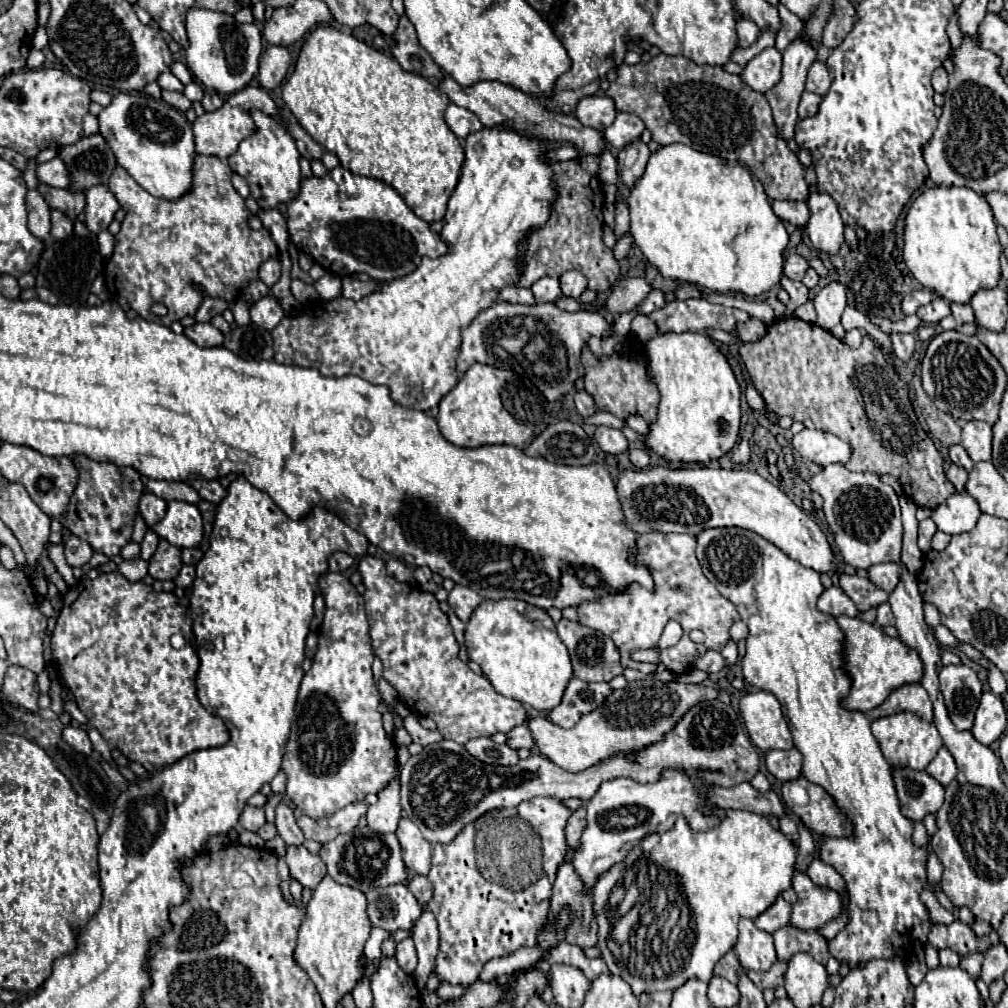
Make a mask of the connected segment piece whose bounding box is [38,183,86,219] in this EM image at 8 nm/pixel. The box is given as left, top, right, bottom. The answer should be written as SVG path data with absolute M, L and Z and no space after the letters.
M38 183L38 191L44 195L46 203L52 209L64 211L72 219L76 219L86 207L84 193L76 193L76 191L68 191L68 189L54 189L54 187L42 185L42 183Z

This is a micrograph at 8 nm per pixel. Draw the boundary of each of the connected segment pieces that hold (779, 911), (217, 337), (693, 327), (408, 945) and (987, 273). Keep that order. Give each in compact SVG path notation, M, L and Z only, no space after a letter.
M778 897L776 903L770 909L766 909L754 923L756 923L758 929L762 929L766 933L774 933L780 927L786 927L788 925L790 913L792 913L790 903L786 903L782 897Z
M196 323L192 327L186 327L184 335L202 347L218 347L222 345L222 339L224 339L222 331L216 329L212 323Z
M704 299L670 301L662 309L654 311L650 319L656 323L656 333L684 333L684 331L704 331L704 329L724 329L734 331L736 321L746 321L748 313L734 307L712 305Z
M406 937L402 943L396 945L396 961L406 973L414 973L418 957L416 957L416 949L414 949L412 937Z
M926 187L908 207L904 219L904 263L914 279L926 289L934 289L944 299L954 303L968 303L978 289L992 289L1000 281L1002 245L996 235L996 221L988 201L970 187Z

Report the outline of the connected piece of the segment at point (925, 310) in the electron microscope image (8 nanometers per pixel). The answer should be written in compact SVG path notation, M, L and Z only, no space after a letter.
M936 299L936 301L928 303L928 305L918 307L916 315L918 315L924 323L928 323L928 325L938 325L940 319L944 319L946 315L950 315L950 305L948 305L948 301L944 301L944 299Z

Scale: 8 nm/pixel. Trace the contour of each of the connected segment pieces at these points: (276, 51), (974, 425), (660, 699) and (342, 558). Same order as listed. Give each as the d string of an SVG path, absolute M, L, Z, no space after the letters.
M270 45L260 59L260 71L258 71L258 83L264 89L276 89L282 79L286 77L290 67L290 51L286 47Z
M968 421L962 429L962 447L972 461L990 461L992 457L992 427L984 421Z
M634 681L628 683L626 689L612 691L598 709L586 713L572 729L558 727L544 717L530 719L528 727L542 755L570 773L580 773L590 765L598 765L598 761L606 761L622 753L634 757L638 749L646 749L646 745L662 741L662 737L666 737L666 733L670 733L670 729L674 729L674 725L678 725L678 721L686 715L686 709L692 709L698 701L706 699L704 685L678 681Z
M338 551L338 553L334 553L334 555L330 557L328 569L330 569L330 571L346 571L352 563L354 563L354 559L352 559L348 553Z

